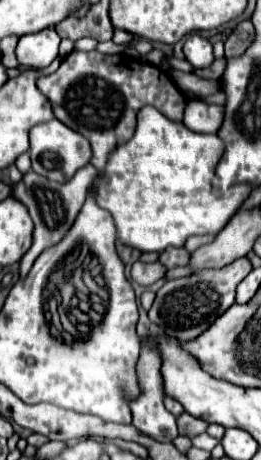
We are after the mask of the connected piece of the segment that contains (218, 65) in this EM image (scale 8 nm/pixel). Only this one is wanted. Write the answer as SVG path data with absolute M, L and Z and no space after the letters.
M225 57L215 59L211 67L207 67L207 69L197 69L195 73L197 73L199 77L203 77L203 79L215 79L215 81L219 81L221 75L225 73Z

